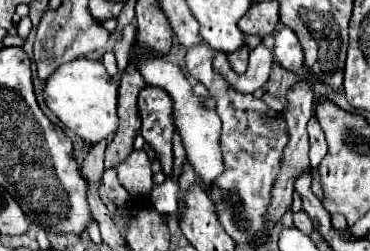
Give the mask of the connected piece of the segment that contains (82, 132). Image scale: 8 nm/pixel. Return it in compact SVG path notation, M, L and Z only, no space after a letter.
M76 58L72 62L60 64L44 84L44 100L66 128L76 132L82 140L90 144L112 138L118 128L118 82L108 76L106 68L98 60Z

